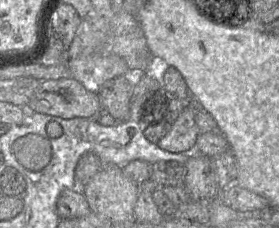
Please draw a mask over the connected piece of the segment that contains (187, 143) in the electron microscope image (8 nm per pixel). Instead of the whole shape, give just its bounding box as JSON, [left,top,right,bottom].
[157,107,199,153]

